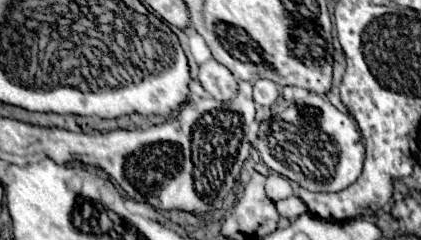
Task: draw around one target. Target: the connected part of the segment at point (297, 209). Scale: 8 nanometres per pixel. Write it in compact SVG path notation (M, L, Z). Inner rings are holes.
M291 196L291 198L285 198L285 200L279 200L277 202L277 212L285 218L297 218L301 214L307 212L307 206L297 198L297 196Z

